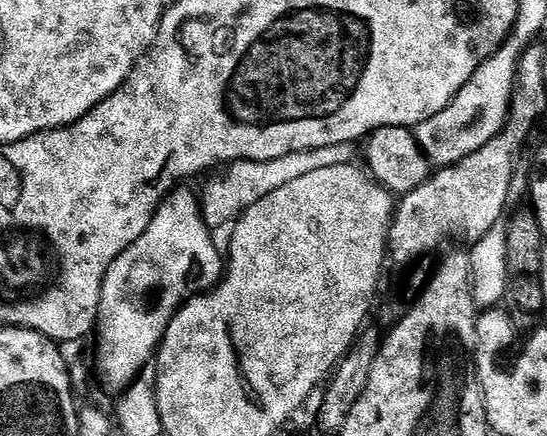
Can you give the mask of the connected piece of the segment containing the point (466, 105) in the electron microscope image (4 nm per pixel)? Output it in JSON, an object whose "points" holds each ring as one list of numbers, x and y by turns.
{"points":[[504,40,501,49,491,58,487,58,487,62,479,66,479,70,475,70,467,86,459,90,457,97,439,115,417,125,417,146,426,161,432,167,434,164,434,169,449,168,463,158,476,157,480,148,492,145,501,135,501,127,509,116,509,103,517,77,517,67,524,53,522,48,507,48,507,42]]}

